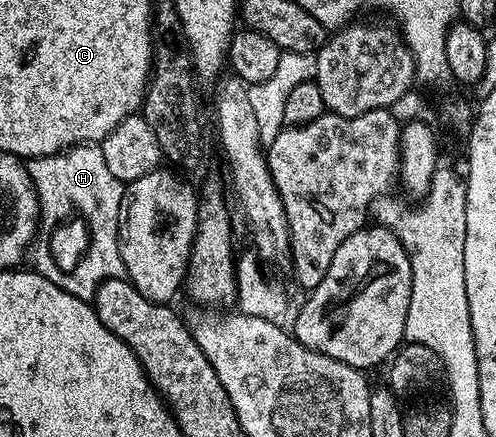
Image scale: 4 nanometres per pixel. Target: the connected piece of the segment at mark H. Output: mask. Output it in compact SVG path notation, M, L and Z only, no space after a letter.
M79 145L68 151L60 151L57 155L45 155L42 159L33 160L28 167L30 180L38 191L39 208L41 212L61 215L66 206L74 207L83 222L88 223L90 238L104 241L102 253L110 253L110 259L90 259L90 269L84 269L86 276L79 283L81 290L92 293L99 285L108 279L120 279L126 274L120 267L123 259L119 255L118 225L119 209L123 203L125 184L121 183L119 174L104 161L104 153L98 145Z

